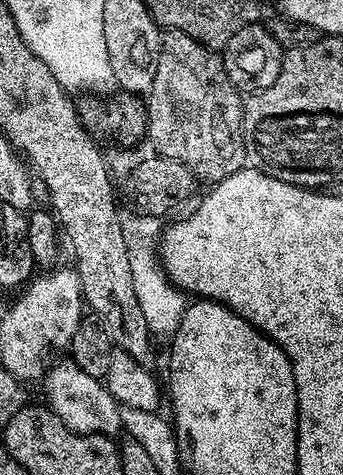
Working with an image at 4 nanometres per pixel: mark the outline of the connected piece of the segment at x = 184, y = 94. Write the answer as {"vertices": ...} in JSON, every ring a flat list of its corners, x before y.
{"vertices":[[165,30,163,32,160,49,156,52,156,68,154,69,154,81,152,88,146,93,146,110,148,112,148,125,146,128,147,142,152,142,151,150,155,154,178,161,182,165,186,165,186,169,190,169,190,173,196,176,201,184,215,185,221,183,226,177,230,177,234,173,245,170,246,160,244,157,244,104,241,92,228,79,228,74,224,68,224,60,213,48,203,47,198,41,194,41,194,37,190,37,181,31]]}

